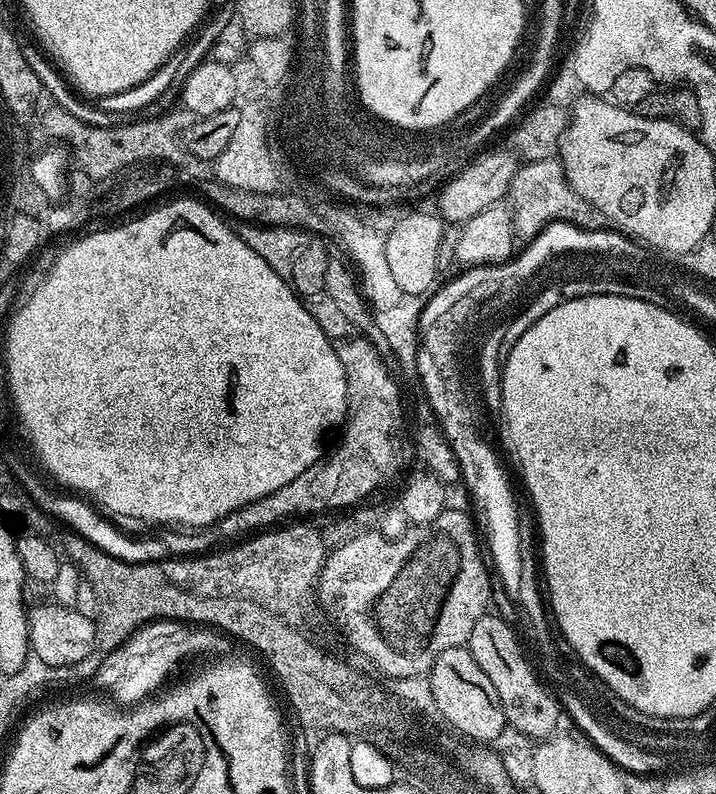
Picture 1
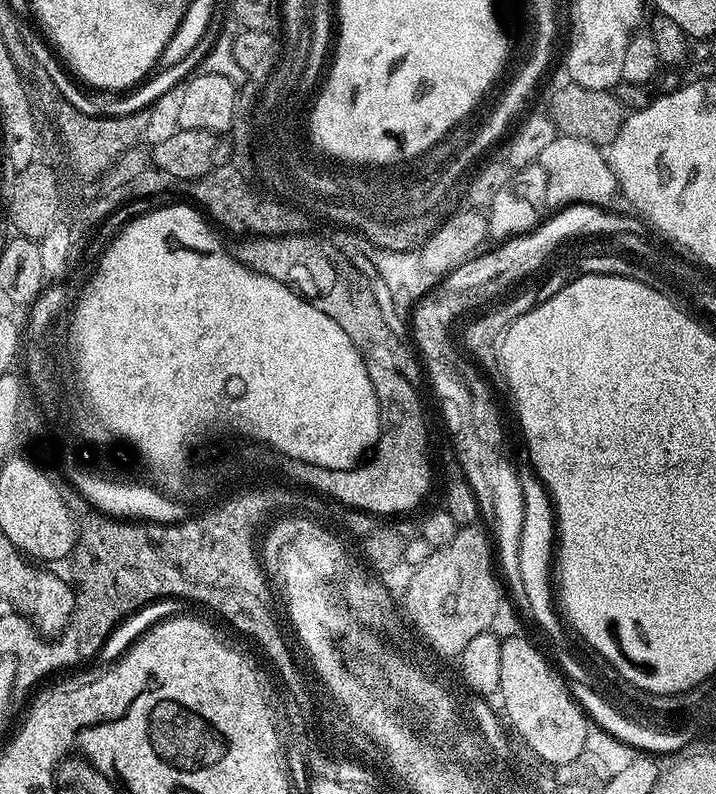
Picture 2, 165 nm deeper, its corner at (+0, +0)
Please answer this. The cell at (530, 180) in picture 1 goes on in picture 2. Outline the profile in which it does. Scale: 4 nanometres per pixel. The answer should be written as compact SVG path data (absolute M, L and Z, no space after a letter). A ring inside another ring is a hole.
M558 134L546 150L542 150L539 163L548 175L545 205L552 210L560 210L573 204L616 203L615 181L604 166L598 151L599 145L592 144L586 138L574 138Z

